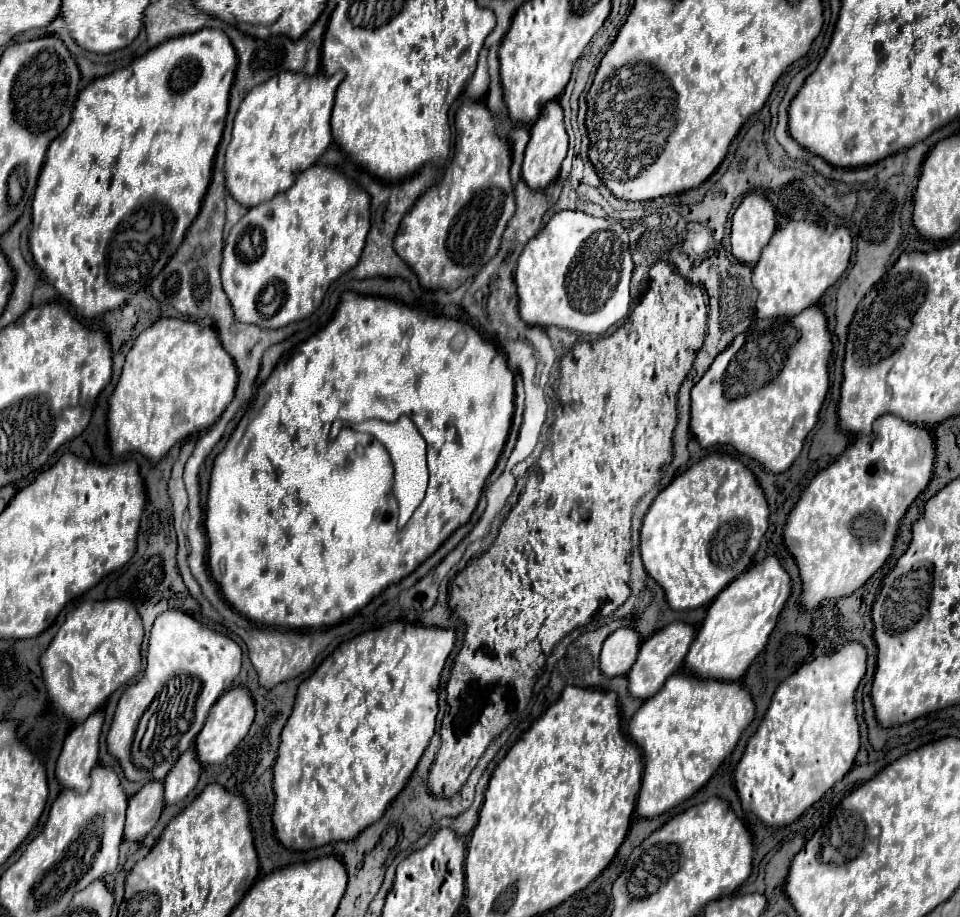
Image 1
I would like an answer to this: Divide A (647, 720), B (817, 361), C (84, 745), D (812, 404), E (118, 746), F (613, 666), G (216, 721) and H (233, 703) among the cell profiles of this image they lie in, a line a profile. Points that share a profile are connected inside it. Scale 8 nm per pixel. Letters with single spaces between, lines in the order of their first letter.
A
B D
C
E
F
G H

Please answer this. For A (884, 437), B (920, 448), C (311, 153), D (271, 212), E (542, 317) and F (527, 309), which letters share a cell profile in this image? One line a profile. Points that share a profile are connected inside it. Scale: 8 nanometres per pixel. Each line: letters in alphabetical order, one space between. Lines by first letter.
A B
C
D
E F

